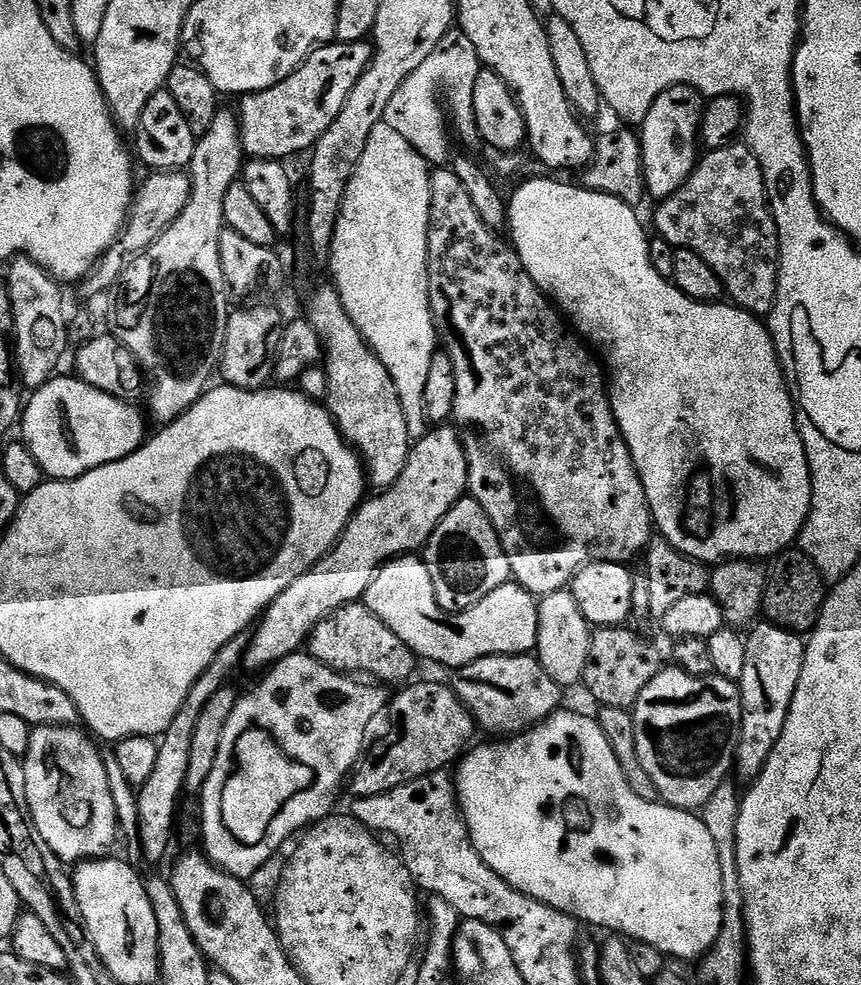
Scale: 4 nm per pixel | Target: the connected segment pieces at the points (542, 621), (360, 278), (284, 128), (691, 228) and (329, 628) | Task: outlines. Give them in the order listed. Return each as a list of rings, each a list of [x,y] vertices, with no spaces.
[[[571,591],[555,592],[539,601],[538,638],[534,652],[546,674],[550,674],[550,678],[554,678],[556,684],[579,685],[583,681],[586,654],[590,650],[592,633],[593,629],[582,614],[582,610],[578,610],[578,602],[574,602]]]
[[[380,123],[370,130],[366,150],[346,186],[338,222],[332,239],[330,265],[336,292],[342,298],[346,314],[372,347],[373,354],[386,366],[402,402],[406,430],[413,441],[418,441],[429,431],[424,417],[426,378],[430,374],[432,356],[438,351],[436,325],[432,323],[428,297],[428,227],[430,226],[430,171],[429,161],[415,152],[390,126]]]
[[[335,42],[316,48],[304,59],[304,63],[291,72],[286,79],[278,82],[273,88],[264,92],[253,92],[245,95],[238,111],[240,145],[244,147],[245,157],[254,160],[287,161],[287,156],[296,156],[299,152],[307,153],[330,130],[330,122],[338,118],[342,106],[346,106],[346,98],[350,98],[350,90],[362,78],[372,61],[374,48],[368,42],[354,42],[353,44],[337,44]]]
[[[743,142],[727,144],[725,148],[713,148],[703,153],[700,161],[695,161],[692,173],[684,179],[684,184],[674,194],[659,201],[656,207],[655,235],[670,242],[673,248],[688,248],[722,282],[727,299],[735,307],[764,318],[776,304],[776,287],[780,277],[780,239],[772,210],[768,207],[768,191],[762,178],[762,166],[754,158],[751,148]]]
[[[363,602],[342,606],[318,622],[308,637],[306,652],[330,670],[359,674],[384,686],[400,686],[411,681],[412,671],[418,665],[417,657],[402,642],[402,638],[398,638],[398,634],[394,634],[394,630],[390,630],[390,626],[379,620]]]

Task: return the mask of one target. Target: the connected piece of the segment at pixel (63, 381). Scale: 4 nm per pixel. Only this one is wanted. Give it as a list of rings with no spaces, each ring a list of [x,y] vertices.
[[[61,374],[53,375],[52,379],[48,380],[42,387],[35,389],[31,393],[32,396],[27,397],[26,403],[22,408],[22,419],[18,424],[18,432],[21,432],[24,437],[22,437],[22,443],[24,447],[30,450],[30,454],[38,462],[38,466],[44,471],[45,477],[48,480],[76,480],[82,474],[86,474],[90,470],[95,468],[101,468],[106,466],[110,462],[118,462],[122,458],[126,458],[132,452],[136,452],[140,449],[141,444],[144,443],[146,439],[146,433],[144,433],[144,420],[140,417],[140,412],[136,408],[131,408],[129,401],[127,399],[111,396],[106,394],[102,390],[98,390],[85,383],[84,380],[77,378],[75,375],[69,374],[69,376],[60,376]]]

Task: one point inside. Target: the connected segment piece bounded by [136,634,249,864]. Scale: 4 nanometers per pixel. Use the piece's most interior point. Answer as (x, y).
(157, 799)

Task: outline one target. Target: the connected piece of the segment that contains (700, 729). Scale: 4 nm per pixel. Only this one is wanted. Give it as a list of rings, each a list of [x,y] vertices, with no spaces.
[[[664,666],[642,690],[631,713],[638,762],[650,774],[660,800],[672,808],[703,809],[734,768],[742,726],[739,683],[715,674],[695,677],[681,668]]]

